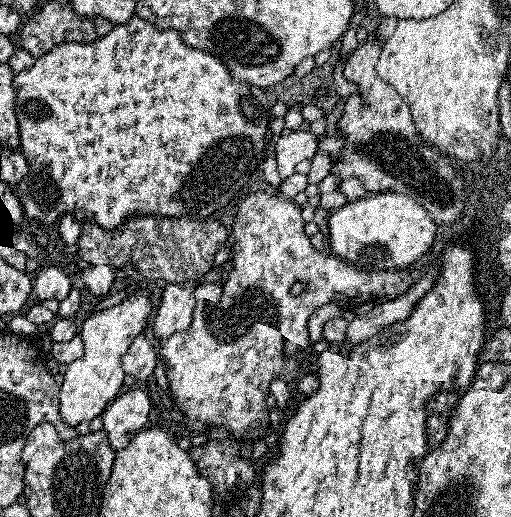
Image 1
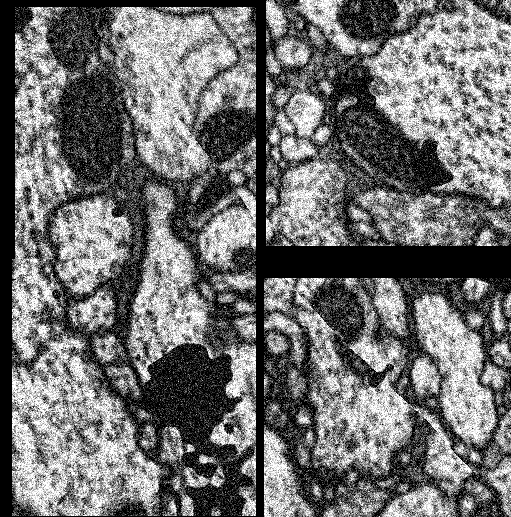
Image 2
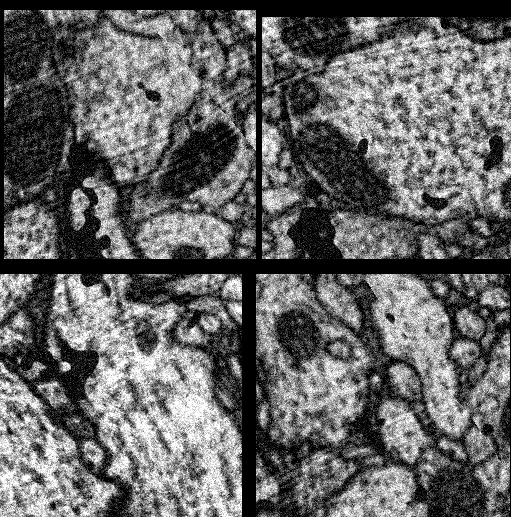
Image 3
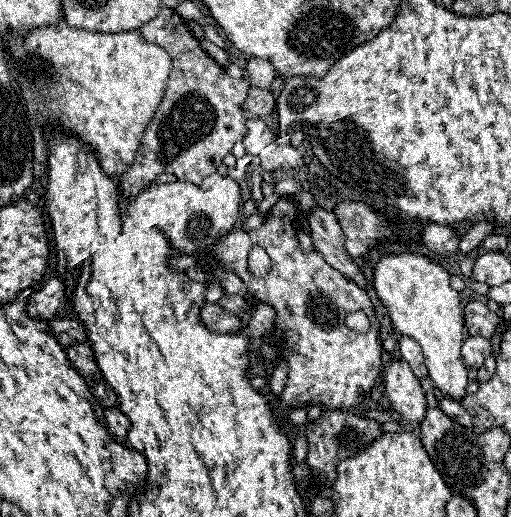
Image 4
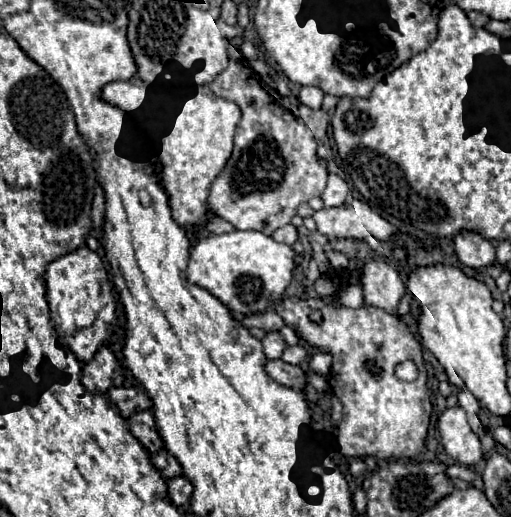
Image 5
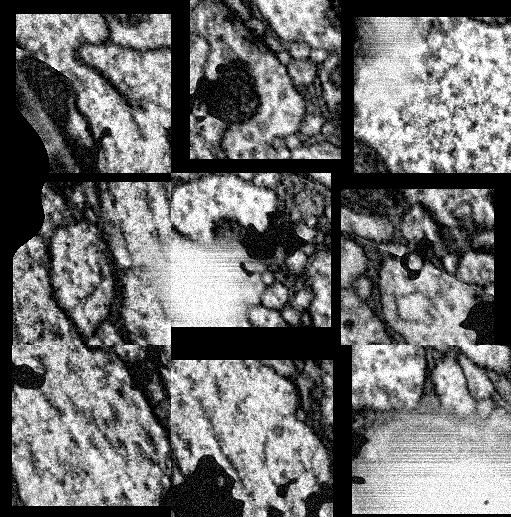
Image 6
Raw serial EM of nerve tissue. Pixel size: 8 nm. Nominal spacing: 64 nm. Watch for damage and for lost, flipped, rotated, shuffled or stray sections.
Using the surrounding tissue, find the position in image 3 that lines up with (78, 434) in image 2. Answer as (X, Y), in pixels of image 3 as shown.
(8, 446)

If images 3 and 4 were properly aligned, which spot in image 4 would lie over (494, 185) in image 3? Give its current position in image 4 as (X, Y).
(510, 183)

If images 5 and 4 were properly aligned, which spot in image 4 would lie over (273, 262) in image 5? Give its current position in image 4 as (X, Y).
(224, 198)

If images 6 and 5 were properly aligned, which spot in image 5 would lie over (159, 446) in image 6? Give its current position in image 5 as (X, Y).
(161, 494)

